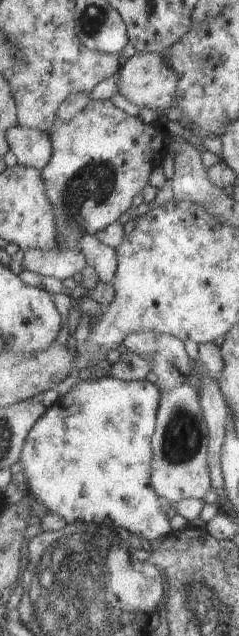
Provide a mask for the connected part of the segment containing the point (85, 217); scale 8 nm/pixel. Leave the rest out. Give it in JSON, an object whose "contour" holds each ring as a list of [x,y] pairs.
{"contour":[[[96,100],[77,111],[71,120],[55,117],[47,134],[52,142],[52,155],[40,171],[44,190],[55,217],[59,251],[77,251],[82,235],[96,235],[107,225],[126,217],[139,201],[153,169],[167,156],[170,140],[162,122],[145,123],[139,116],[131,116],[112,102]]]}

